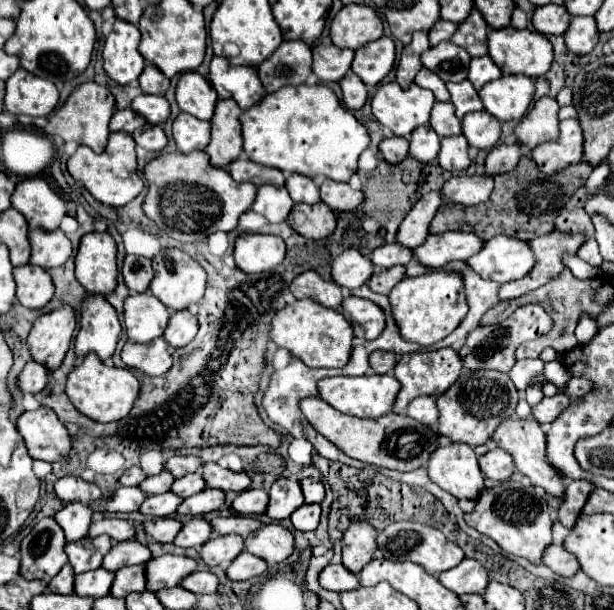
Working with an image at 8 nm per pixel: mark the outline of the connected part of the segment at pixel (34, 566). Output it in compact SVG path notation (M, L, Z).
M53 518L39 520L21 542L21 576L51 580L67 564L65 538Z

